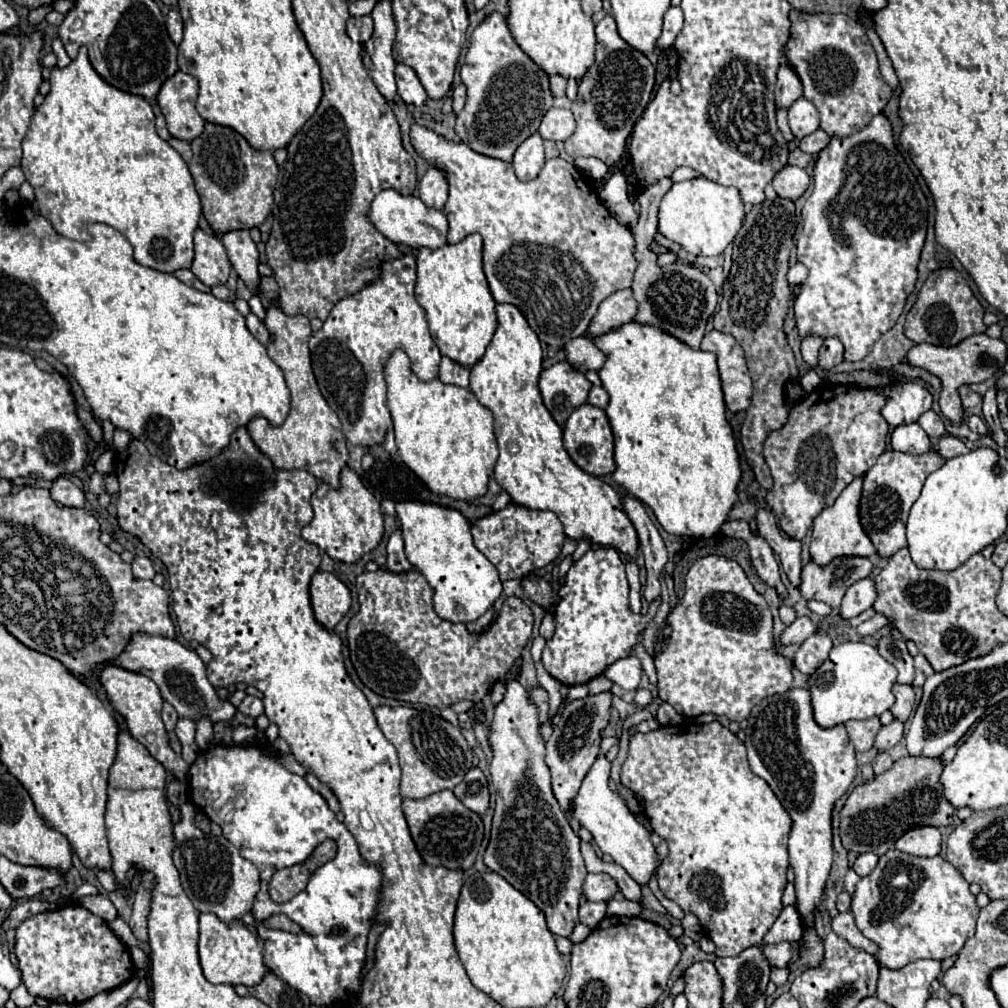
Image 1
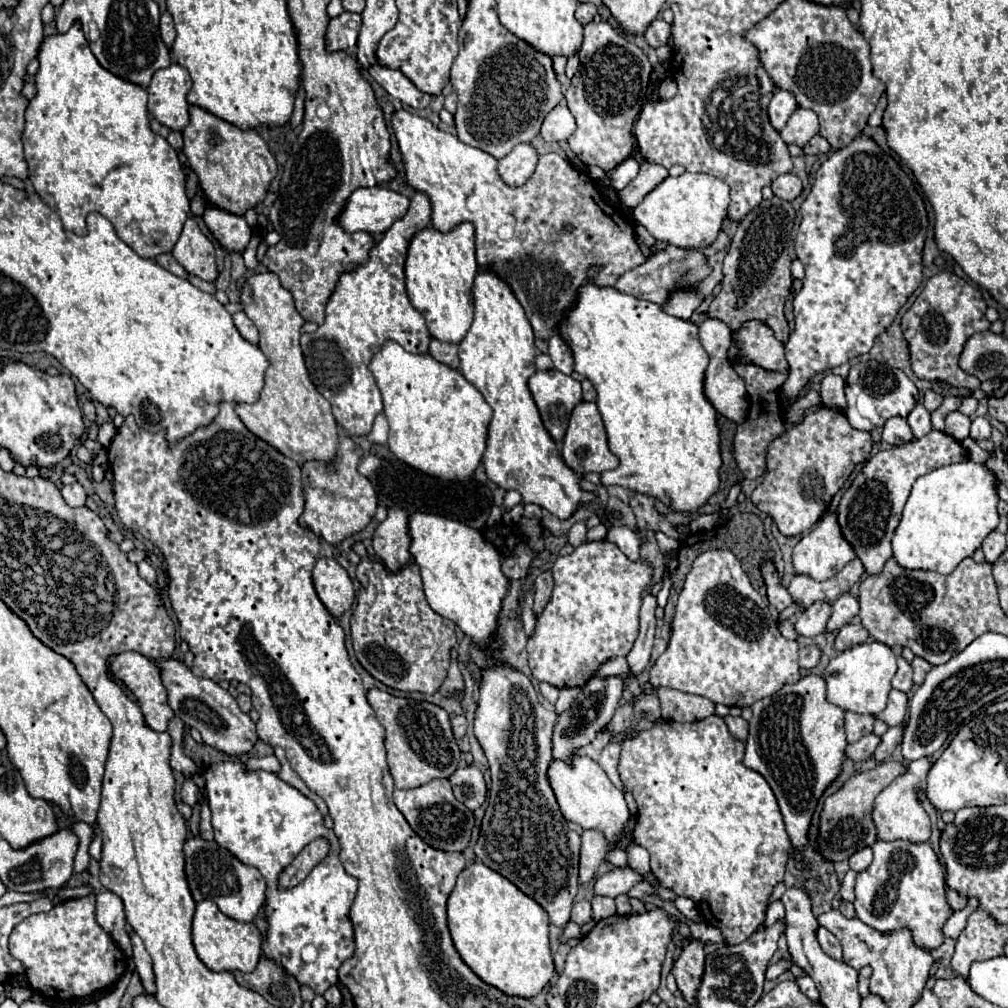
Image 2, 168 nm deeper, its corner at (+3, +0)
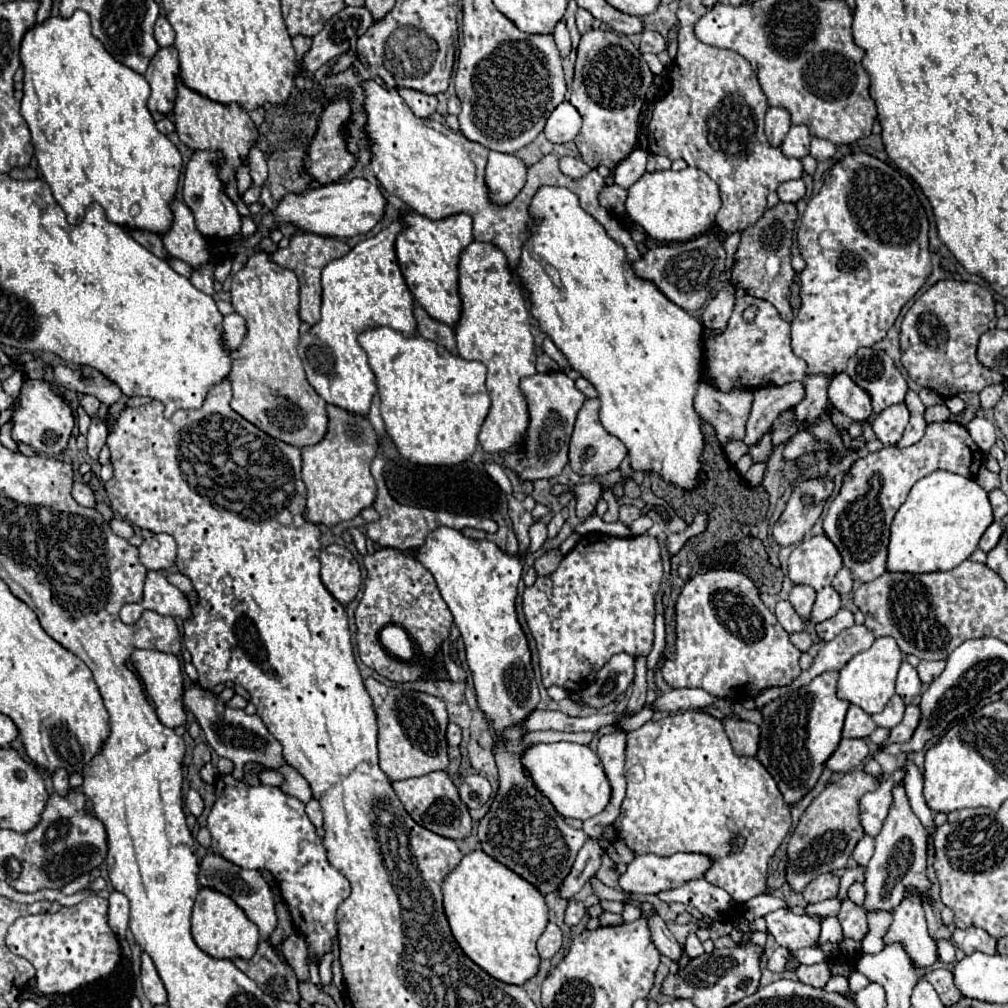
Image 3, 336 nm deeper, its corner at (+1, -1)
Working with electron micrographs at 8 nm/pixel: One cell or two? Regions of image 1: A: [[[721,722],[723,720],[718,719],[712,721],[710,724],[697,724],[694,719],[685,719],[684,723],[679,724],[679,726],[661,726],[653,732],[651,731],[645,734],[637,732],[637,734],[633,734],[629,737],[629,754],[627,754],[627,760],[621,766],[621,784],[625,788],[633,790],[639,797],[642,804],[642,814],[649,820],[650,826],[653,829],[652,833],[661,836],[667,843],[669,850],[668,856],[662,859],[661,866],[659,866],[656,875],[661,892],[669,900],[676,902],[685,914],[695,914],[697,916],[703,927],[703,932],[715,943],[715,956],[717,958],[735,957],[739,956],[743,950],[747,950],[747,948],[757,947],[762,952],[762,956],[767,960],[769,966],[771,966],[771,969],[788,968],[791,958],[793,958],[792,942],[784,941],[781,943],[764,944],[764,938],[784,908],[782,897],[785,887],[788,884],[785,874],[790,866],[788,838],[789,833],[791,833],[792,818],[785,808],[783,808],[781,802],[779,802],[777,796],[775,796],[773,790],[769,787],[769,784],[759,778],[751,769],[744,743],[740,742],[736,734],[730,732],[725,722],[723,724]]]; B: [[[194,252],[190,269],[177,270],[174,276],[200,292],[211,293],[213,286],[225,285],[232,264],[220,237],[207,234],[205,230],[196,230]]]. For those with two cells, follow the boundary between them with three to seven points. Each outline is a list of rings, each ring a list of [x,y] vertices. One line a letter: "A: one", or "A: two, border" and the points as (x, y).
A: one
B: two, border (190, 269), (196, 277), (210, 288)

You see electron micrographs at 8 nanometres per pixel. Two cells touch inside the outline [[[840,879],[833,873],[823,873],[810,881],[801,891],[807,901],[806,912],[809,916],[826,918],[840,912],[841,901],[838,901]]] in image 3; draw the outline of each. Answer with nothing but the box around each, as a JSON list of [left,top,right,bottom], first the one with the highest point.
[[801,873,840,904],[805,898,841,918]]

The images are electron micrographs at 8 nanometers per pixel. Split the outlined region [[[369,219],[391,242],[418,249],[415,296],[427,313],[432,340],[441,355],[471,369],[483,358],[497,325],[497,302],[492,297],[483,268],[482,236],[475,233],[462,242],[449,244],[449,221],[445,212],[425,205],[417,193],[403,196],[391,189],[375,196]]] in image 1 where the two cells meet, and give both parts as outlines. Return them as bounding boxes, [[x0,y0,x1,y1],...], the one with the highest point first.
[[369,190,449,250],[415,234,496,369]]

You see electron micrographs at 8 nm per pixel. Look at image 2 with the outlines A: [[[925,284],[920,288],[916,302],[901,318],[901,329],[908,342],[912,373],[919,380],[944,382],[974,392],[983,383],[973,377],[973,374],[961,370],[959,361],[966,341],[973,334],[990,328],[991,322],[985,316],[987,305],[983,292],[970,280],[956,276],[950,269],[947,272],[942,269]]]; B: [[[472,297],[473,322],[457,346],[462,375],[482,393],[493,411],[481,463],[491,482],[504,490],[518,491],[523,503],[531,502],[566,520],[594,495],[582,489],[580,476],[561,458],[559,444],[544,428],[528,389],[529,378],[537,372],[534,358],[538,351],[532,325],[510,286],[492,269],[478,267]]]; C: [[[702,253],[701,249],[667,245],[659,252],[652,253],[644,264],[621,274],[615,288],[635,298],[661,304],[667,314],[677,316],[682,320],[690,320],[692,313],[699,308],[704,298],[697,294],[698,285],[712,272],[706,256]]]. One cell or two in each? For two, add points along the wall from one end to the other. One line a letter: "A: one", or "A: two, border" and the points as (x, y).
A: one
B: one
C: two, border (696, 291), (694, 289), (677, 288), (667, 298), (664, 305)

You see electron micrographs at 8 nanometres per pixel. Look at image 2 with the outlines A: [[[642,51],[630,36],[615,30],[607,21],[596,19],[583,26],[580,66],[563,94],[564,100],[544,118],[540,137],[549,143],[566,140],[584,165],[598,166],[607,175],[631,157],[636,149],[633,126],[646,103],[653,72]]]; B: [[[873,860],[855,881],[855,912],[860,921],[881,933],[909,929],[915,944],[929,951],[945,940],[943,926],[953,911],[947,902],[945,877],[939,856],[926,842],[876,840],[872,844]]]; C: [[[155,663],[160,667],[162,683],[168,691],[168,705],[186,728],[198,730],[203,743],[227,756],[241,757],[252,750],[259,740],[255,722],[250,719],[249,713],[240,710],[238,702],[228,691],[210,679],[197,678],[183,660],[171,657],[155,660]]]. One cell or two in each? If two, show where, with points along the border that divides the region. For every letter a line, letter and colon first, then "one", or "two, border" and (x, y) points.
A: two, border (564, 100), (567, 108), (573, 115), (576, 125), (567, 140)
B: one
C: one

